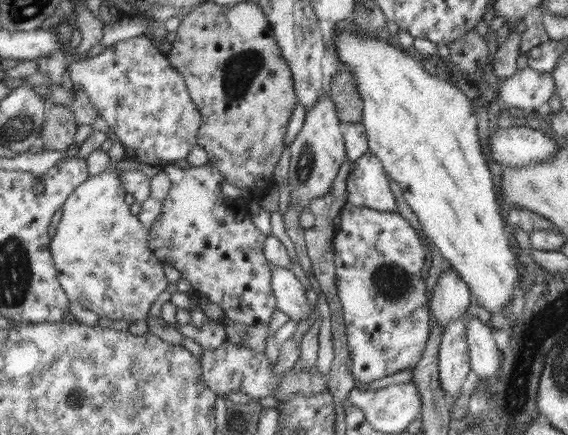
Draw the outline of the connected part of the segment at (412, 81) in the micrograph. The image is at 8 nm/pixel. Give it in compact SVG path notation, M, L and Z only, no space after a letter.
M343 30L335 46L337 55L357 83L368 151L381 161L388 178L401 187L403 198L417 215L422 230L466 282L471 294L477 296L478 303L490 314L502 312L503 307L511 303L515 287L521 282L523 267L517 263L518 254L511 251L503 229L500 203L477 135L478 118L471 101L447 80L429 75L423 63L411 58L407 50L387 44L384 38L369 38L357 31Z

